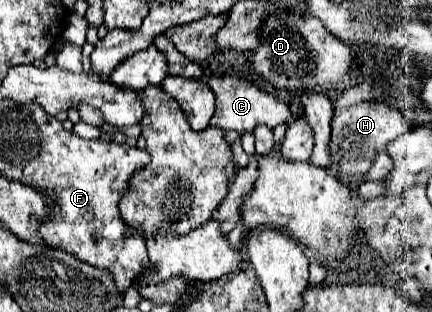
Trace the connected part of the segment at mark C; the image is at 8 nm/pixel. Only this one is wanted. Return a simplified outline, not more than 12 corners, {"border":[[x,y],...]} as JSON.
{"border":[[209,77],[213,127],[239,133],[291,111],[241,77]]}

